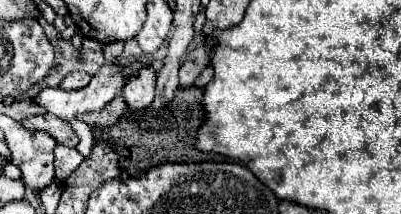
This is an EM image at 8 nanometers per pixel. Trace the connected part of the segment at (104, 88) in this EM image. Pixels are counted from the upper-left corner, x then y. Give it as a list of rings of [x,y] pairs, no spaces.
[[[117,41],[114,43],[108,43],[108,45],[103,45],[102,50],[105,57],[104,67],[92,77],[92,81],[90,81],[90,85],[86,85],[84,89],[78,89],[78,91],[62,91],[62,89],[42,89],[36,97],[34,97],[34,105],[36,107],[42,107],[46,113],[50,113],[50,115],[56,115],[56,117],[60,117],[62,121],[66,121],[68,125],[72,125],[74,129],[78,129],[78,123],[74,123],[74,115],[78,115],[78,113],[88,113],[88,111],[98,111],[98,109],[102,109],[108,101],[112,101],[114,99],[114,95],[122,89],[122,85],[124,85],[124,81],[130,77],[130,75],[134,75],[140,67],[142,67],[142,63],[132,63],[130,67],[121,67],[116,63],[116,56],[119,56],[124,49],[124,43]]]

